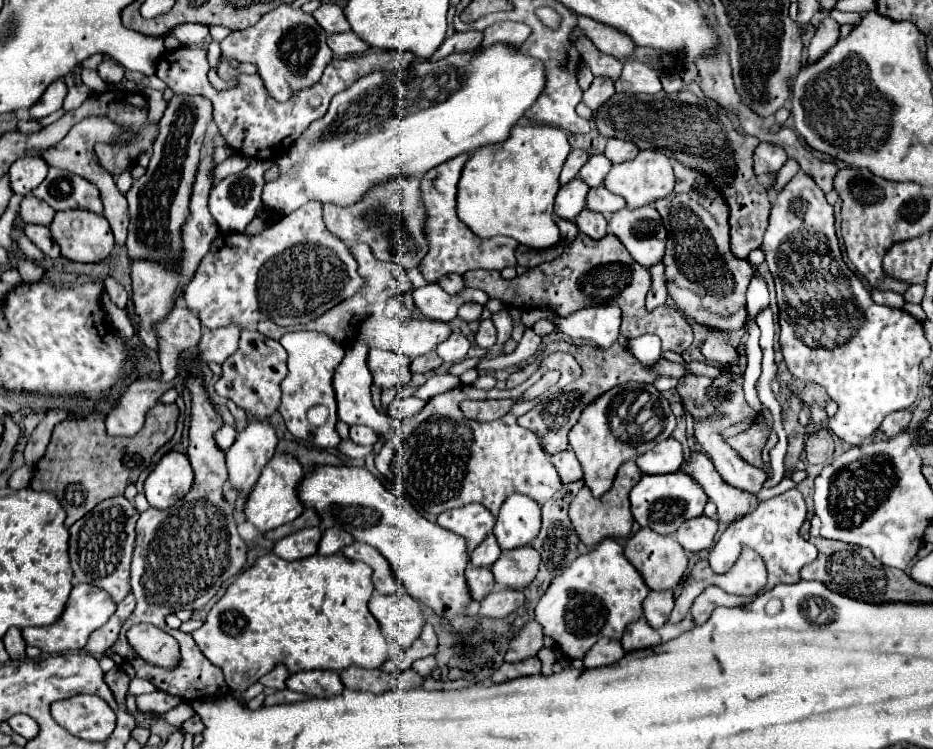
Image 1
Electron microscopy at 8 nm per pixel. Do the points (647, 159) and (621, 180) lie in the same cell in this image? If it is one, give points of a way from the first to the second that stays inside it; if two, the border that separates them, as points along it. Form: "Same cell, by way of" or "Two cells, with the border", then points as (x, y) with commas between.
Same cell, by way of (633, 169)

